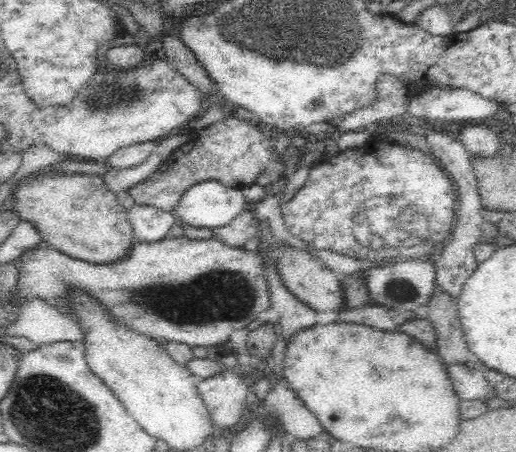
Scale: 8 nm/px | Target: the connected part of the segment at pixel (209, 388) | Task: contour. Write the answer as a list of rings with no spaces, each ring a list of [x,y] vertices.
[[[230,369],[198,380],[198,393],[209,410],[213,429],[228,432],[241,419],[247,388],[246,379]]]

